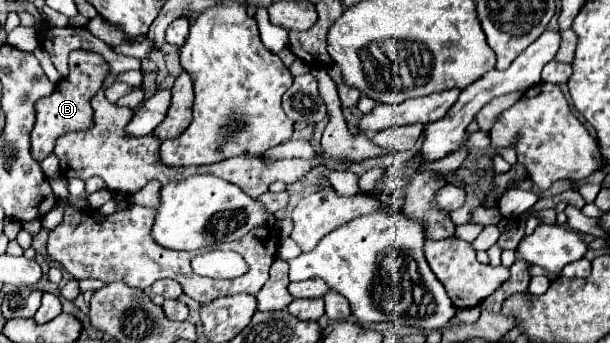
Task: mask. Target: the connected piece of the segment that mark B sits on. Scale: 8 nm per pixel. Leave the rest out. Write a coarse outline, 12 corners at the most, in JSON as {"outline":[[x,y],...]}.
{"outline":[[95,52],[69,55],[69,78],[35,106],[31,154],[91,126],[91,96],[105,78]]}

